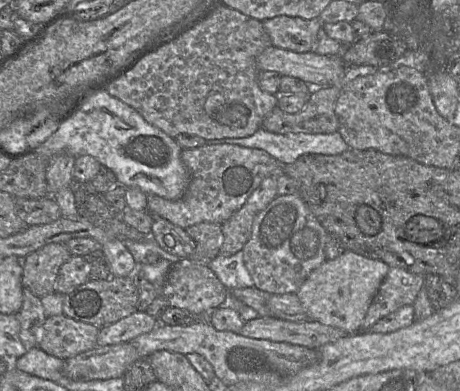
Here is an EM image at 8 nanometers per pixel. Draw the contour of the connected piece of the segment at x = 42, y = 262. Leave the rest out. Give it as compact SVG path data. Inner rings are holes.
M49 243L25 256L22 261L22 286L37 297L55 292L60 267L72 257L64 243Z

